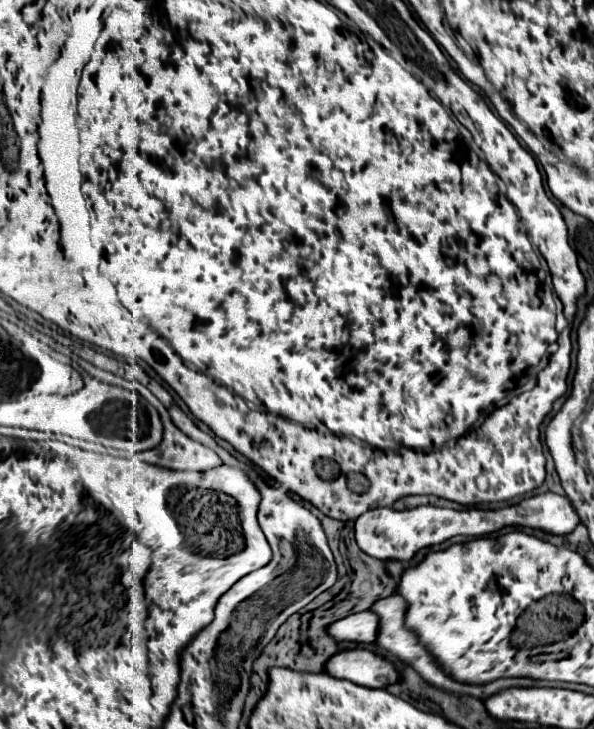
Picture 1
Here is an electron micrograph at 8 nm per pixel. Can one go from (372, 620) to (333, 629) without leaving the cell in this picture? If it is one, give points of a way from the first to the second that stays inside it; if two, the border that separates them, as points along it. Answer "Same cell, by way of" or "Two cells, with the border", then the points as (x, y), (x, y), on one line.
Same cell, by way of (353, 629)

